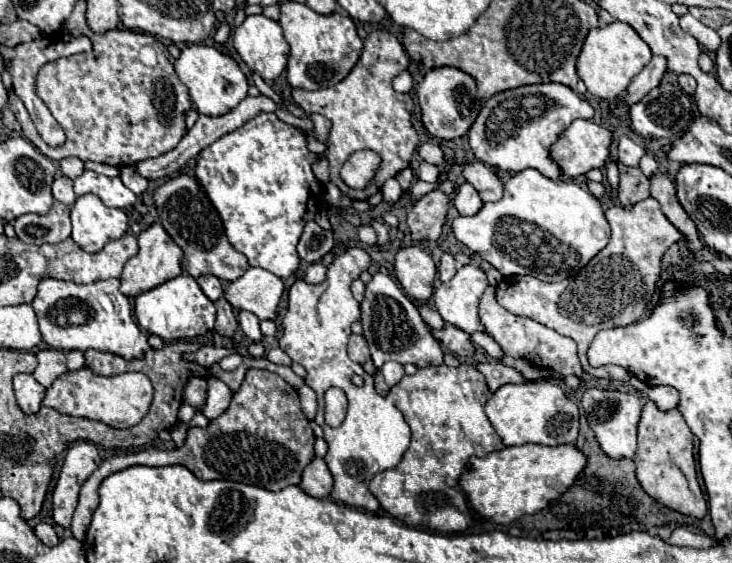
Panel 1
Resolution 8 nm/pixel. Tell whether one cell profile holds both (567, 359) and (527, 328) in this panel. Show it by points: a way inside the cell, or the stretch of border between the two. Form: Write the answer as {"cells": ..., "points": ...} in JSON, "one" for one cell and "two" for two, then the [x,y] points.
{"cells":"one","points":[[565,353]]}

